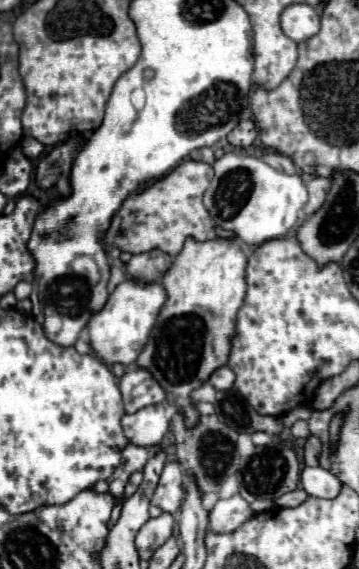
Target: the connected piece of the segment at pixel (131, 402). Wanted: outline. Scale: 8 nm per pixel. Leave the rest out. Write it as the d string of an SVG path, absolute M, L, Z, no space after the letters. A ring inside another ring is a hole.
M130 366L120 378L120 392L124 398L126 412L136 412L148 404L160 404L166 400L166 392L152 380L152 374L146 368Z

